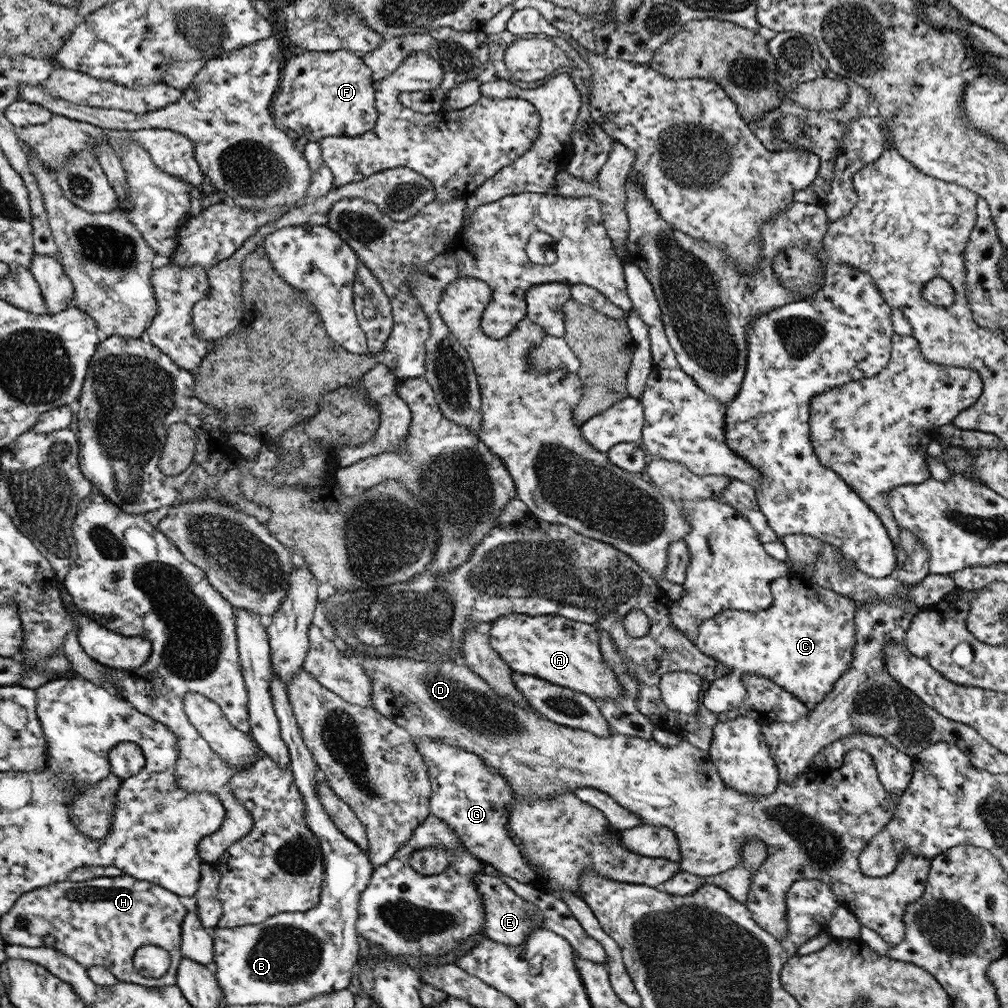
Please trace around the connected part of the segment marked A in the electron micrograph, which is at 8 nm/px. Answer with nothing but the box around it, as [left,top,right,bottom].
[485,612,623,703]

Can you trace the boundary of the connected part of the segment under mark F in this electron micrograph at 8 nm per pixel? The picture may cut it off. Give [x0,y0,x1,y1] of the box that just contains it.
[273,50,377,142]

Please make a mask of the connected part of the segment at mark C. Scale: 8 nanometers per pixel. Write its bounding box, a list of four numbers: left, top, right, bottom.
[694,572,858,705]

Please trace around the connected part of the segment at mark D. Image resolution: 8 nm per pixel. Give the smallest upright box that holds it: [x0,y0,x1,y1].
[331,637,930,946]

